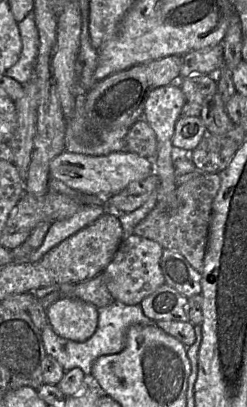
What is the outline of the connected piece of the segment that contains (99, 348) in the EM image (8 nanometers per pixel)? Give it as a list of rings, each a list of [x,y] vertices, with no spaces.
[[[115,300],[112,304],[98,309],[98,326],[95,333],[84,342],[75,342],[58,336],[47,320],[46,326],[41,330],[41,337],[48,355],[55,358],[66,371],[80,368],[91,380],[92,365],[94,361],[104,355],[121,352],[126,345],[126,335],[129,327],[133,325],[155,324],[144,315],[140,304],[127,305]]]

